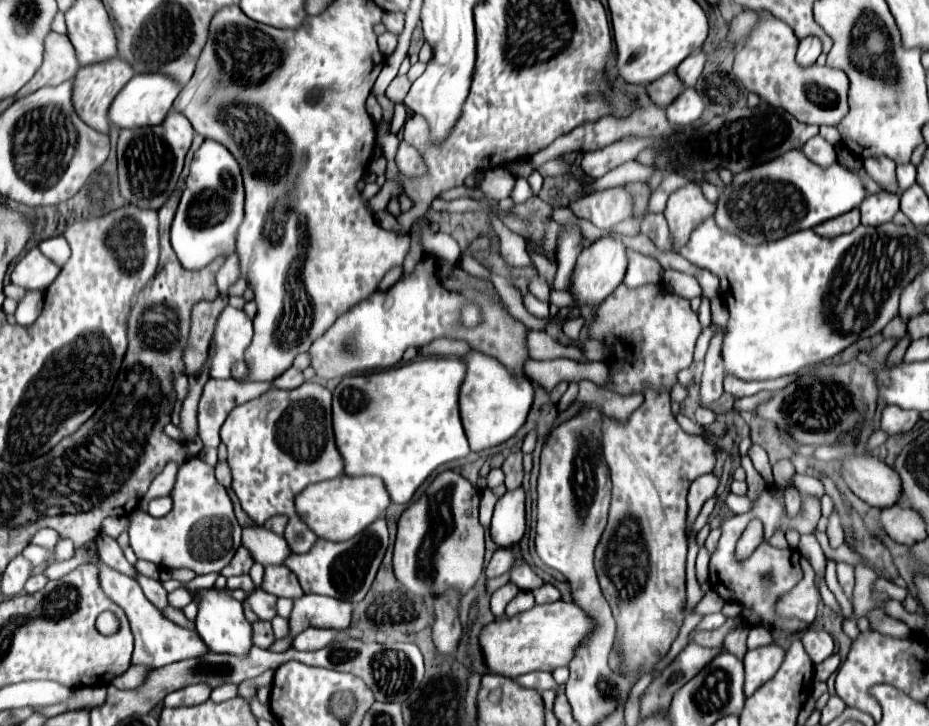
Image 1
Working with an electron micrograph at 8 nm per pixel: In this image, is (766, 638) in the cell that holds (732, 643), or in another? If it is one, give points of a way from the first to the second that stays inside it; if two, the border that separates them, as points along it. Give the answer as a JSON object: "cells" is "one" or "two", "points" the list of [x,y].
{"cells":"two","points":[[749,627],[746,644],[748,649],[750,649]]}

